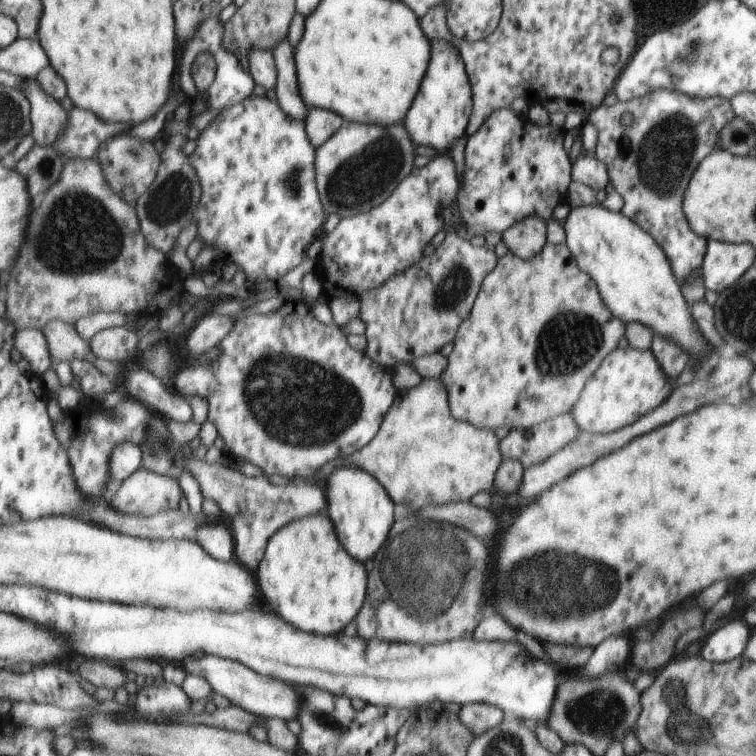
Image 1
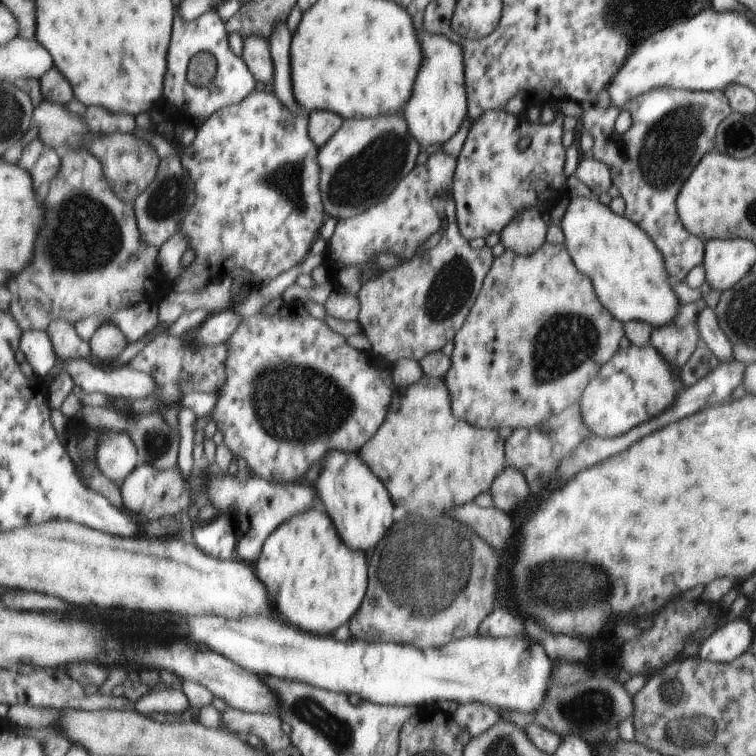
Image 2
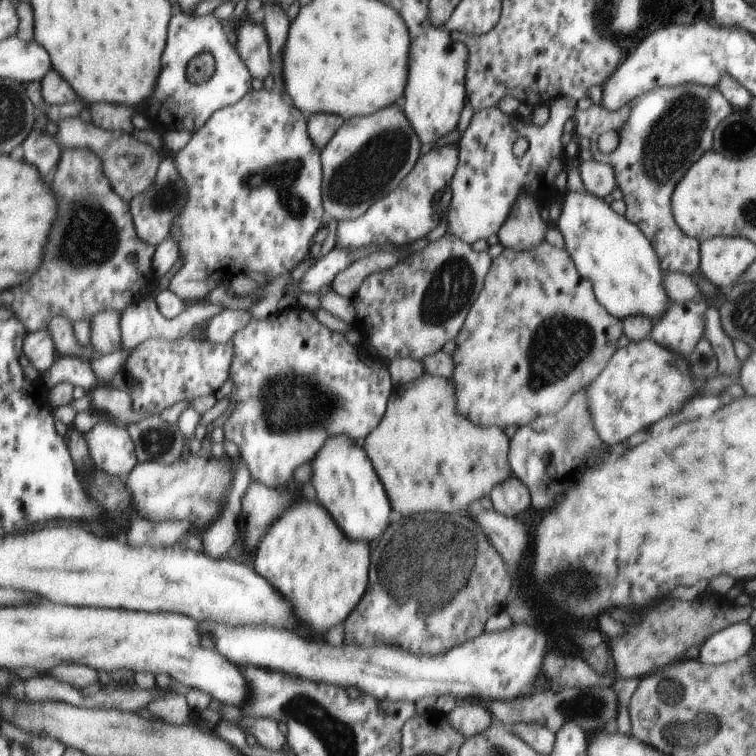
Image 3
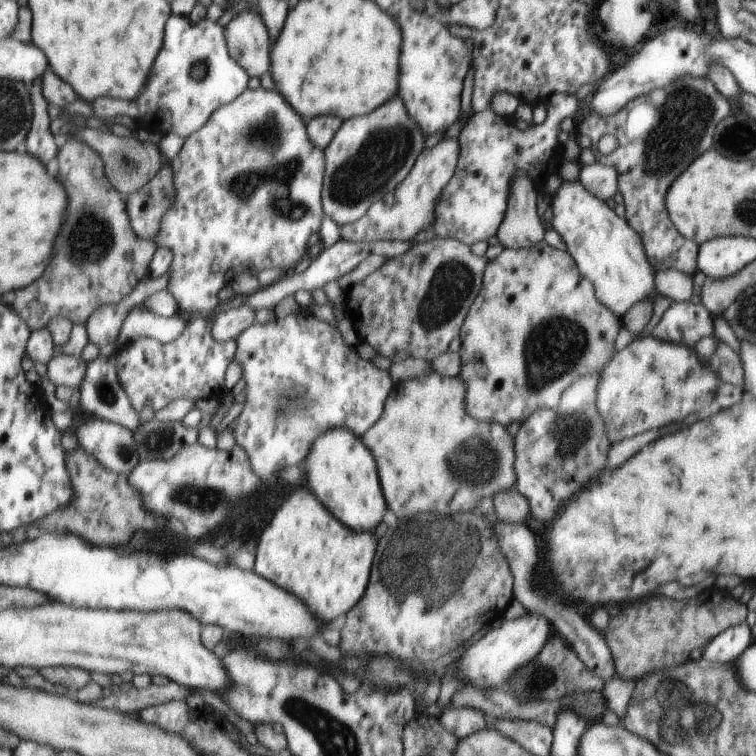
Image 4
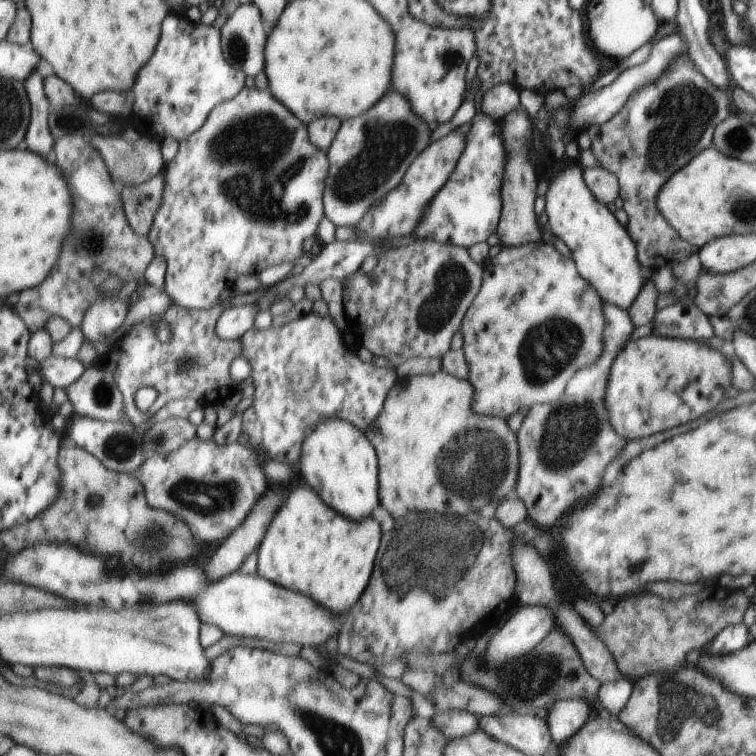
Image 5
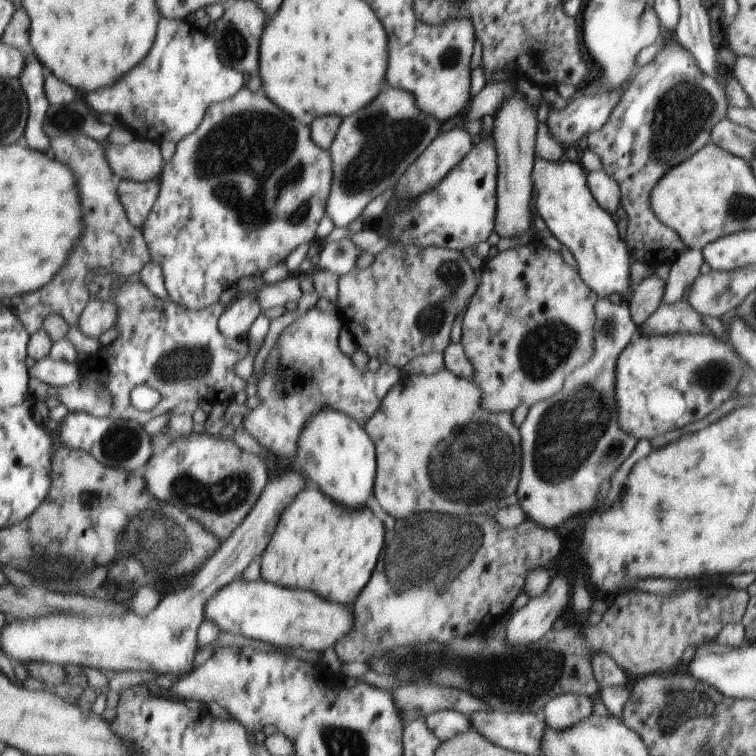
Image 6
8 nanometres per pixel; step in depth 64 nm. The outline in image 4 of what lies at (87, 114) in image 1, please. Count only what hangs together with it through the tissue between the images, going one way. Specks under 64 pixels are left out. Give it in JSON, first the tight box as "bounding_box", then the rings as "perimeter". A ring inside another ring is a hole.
{"bounding_box":[92,14,248,139],"perimeter":[[[172,14],[166,21],[162,46],[154,58],[148,82],[140,96],[130,102],[106,96],[96,99],[92,105],[96,116],[122,137],[131,136],[138,129],[148,127],[146,112],[150,112],[150,129],[161,136],[172,132],[185,139],[200,131],[217,108],[236,100],[247,89],[248,75],[242,65],[229,55],[225,29],[216,21],[204,18],[190,22],[188,16]],[[198,62],[206,64],[206,76],[194,80],[190,70]]]}

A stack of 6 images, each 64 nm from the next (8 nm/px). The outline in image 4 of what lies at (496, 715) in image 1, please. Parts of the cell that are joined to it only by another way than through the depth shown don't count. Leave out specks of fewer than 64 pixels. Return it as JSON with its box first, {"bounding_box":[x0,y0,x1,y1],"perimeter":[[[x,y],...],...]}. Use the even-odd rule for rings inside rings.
{"bounding_box":[439,706,487,739],"perimeter":[[[451,706],[442,712],[439,719],[441,725],[458,739],[463,739],[487,726],[485,714],[468,707]]]}

